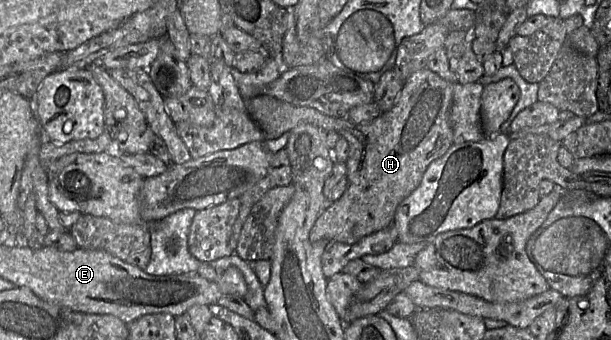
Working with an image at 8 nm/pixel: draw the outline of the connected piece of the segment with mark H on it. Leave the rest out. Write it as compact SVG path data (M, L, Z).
M427 67L415 71L407 78L393 108L367 124L354 124L347 118L331 117L314 108L294 105L265 94L246 100L246 111L262 131L264 140L275 139L301 123L308 123L324 131L337 132L349 144L349 156L346 161L348 187L339 200L329 202L320 214L310 232L311 242L354 244L363 237L393 224L398 206L420 185L428 166L441 158L454 144L449 120L453 89L454 83L444 80Z

